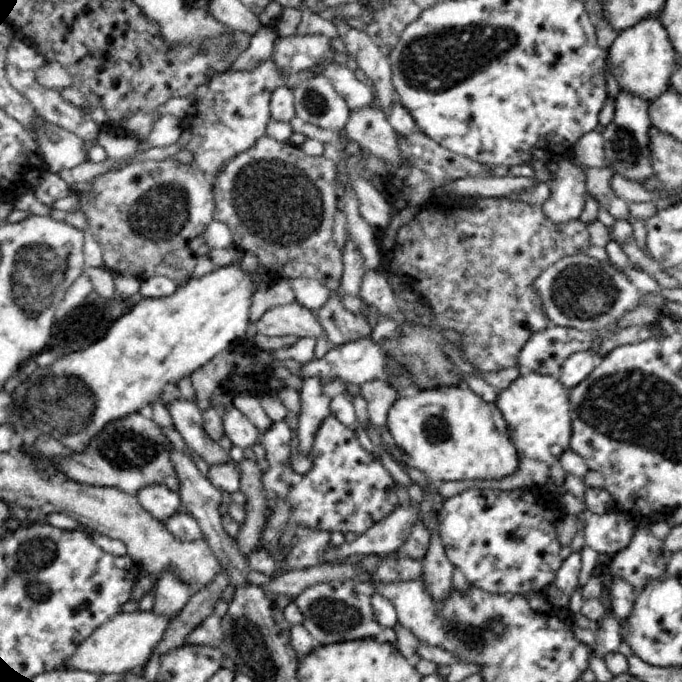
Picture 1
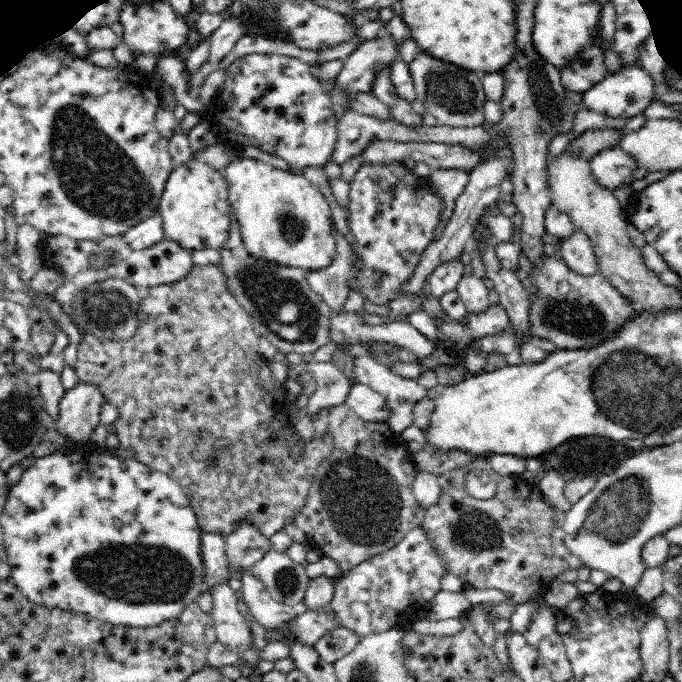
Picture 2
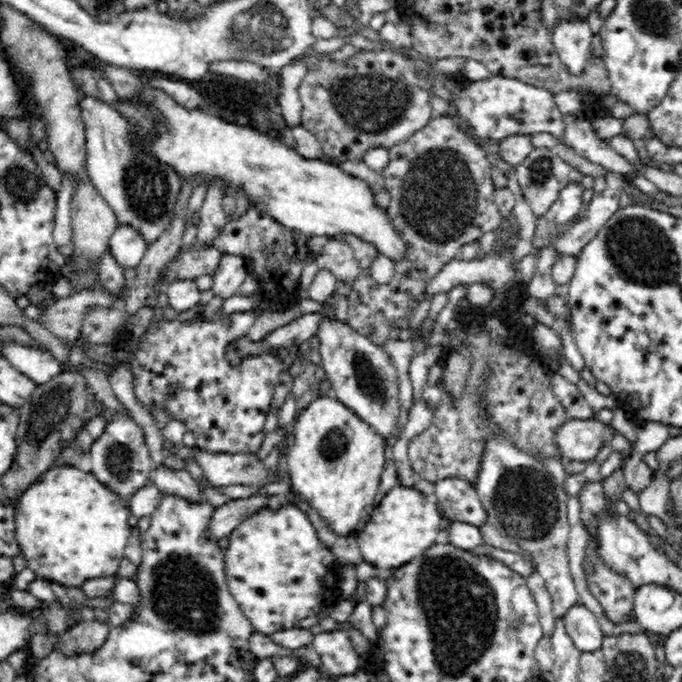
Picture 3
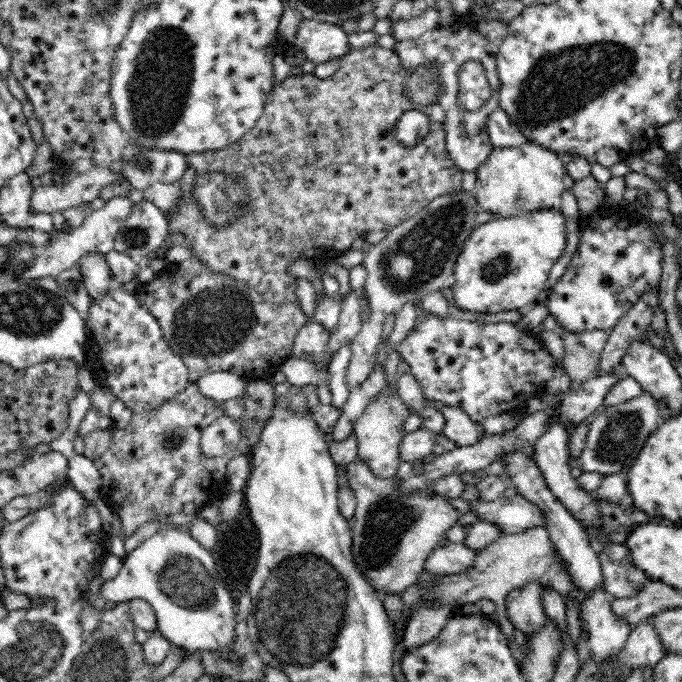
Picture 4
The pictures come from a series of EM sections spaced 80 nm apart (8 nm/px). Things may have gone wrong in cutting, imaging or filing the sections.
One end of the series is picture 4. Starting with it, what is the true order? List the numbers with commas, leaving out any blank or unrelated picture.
4, 2, 1, 3

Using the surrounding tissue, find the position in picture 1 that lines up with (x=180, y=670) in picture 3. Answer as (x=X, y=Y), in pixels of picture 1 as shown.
(x=538, y=673)

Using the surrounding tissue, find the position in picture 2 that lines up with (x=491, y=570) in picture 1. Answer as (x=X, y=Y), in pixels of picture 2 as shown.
(x=294, y=82)

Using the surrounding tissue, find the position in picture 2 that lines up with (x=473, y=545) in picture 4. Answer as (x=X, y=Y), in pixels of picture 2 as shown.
(x=562, y=222)

